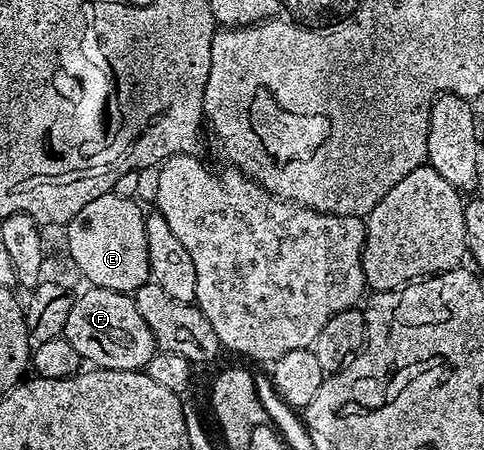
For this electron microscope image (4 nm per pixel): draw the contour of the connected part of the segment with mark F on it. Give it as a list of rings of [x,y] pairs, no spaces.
[[[94,286],[84,287],[84,292],[76,295],[69,310],[68,321],[65,322],[62,335],[77,350],[80,361],[97,368],[108,368],[109,370],[133,370],[134,372],[146,369],[147,363],[156,354],[155,339],[145,326],[145,318],[137,310],[134,299],[126,292],[114,292]]]

